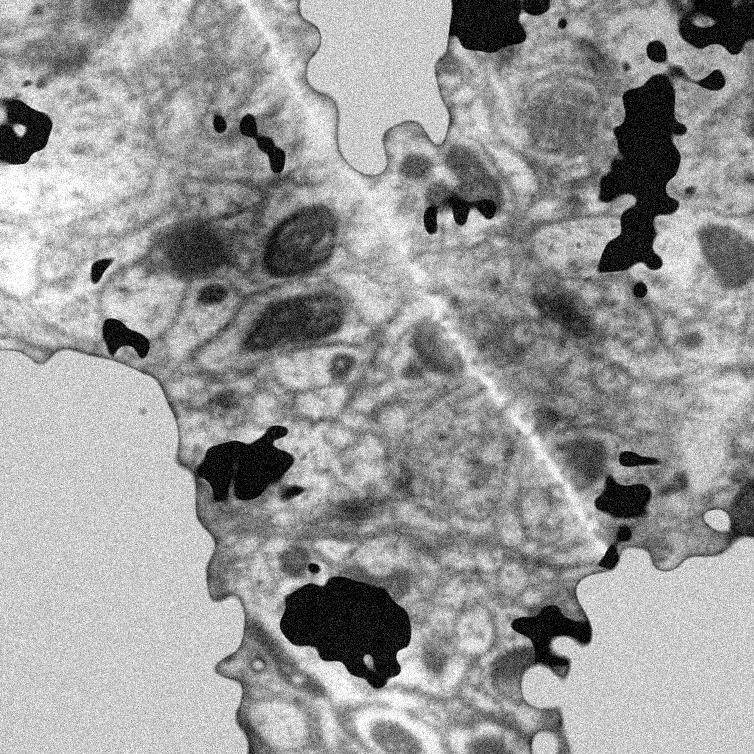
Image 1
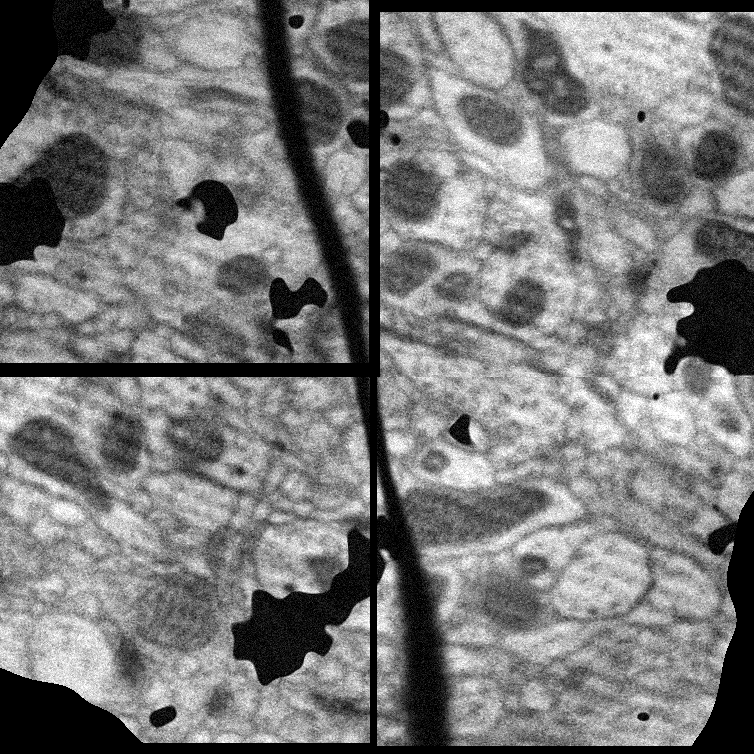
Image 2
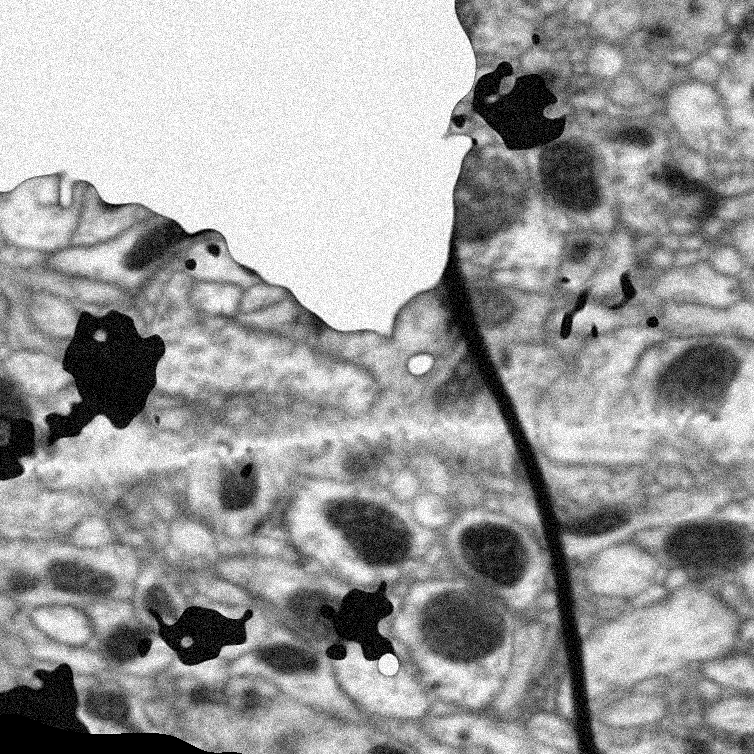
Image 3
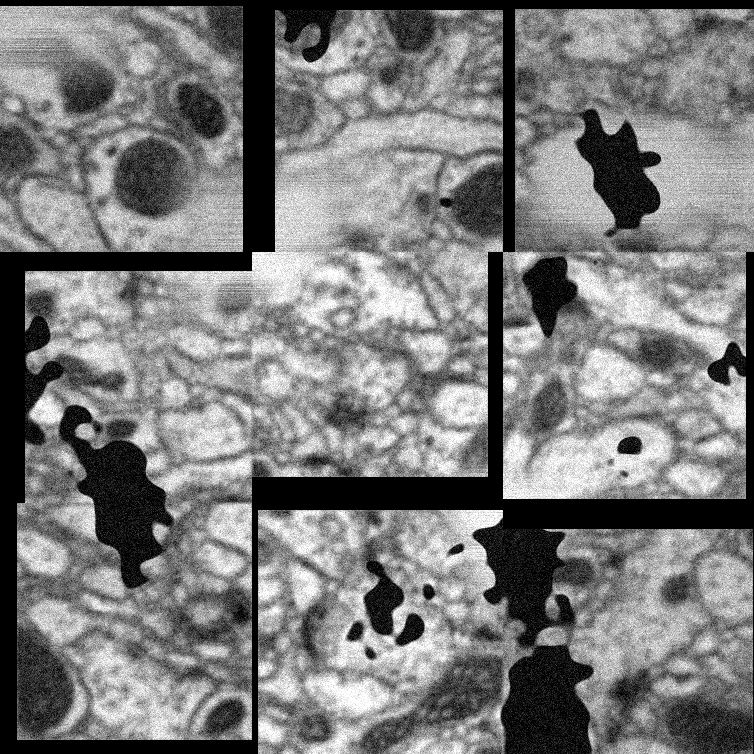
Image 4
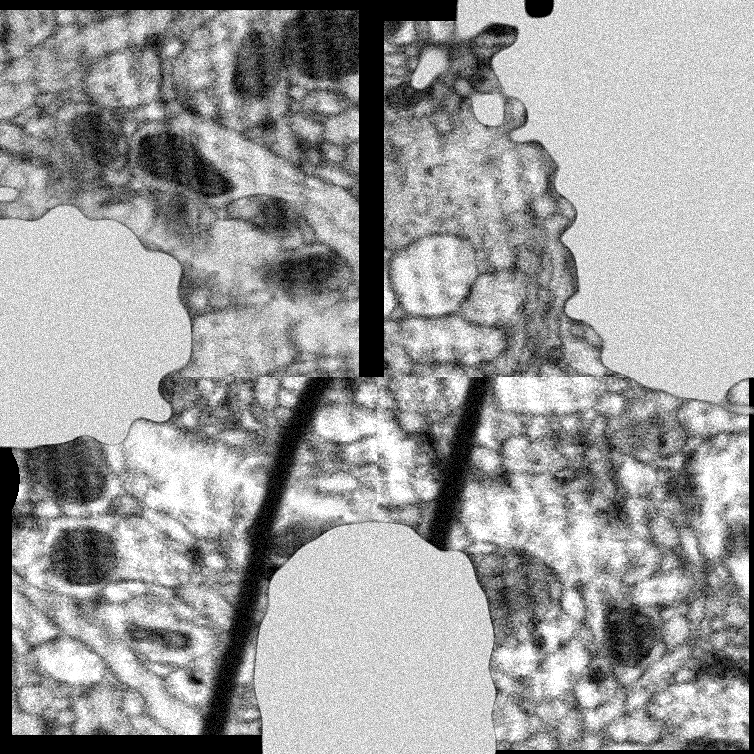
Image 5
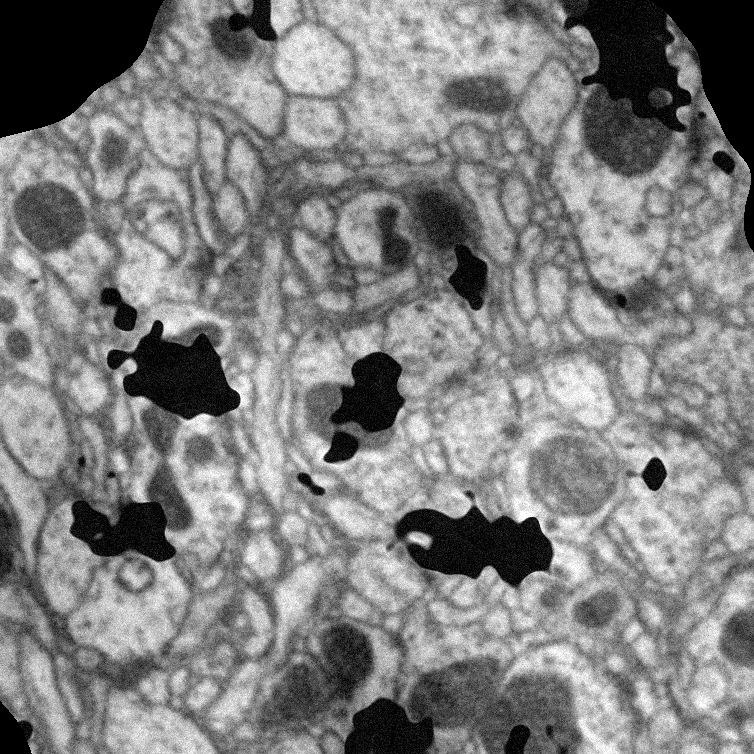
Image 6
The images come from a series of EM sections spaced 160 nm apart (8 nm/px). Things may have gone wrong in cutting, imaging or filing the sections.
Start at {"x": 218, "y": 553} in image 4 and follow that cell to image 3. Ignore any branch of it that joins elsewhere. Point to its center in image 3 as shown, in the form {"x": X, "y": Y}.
{"x": 223, "y": 299}

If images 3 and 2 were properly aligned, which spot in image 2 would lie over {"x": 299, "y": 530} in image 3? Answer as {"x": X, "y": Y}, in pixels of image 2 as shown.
{"x": 489, "y": 218}

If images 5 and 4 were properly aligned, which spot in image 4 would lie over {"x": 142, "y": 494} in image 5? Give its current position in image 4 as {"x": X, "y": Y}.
{"x": 95, "y": 712}

